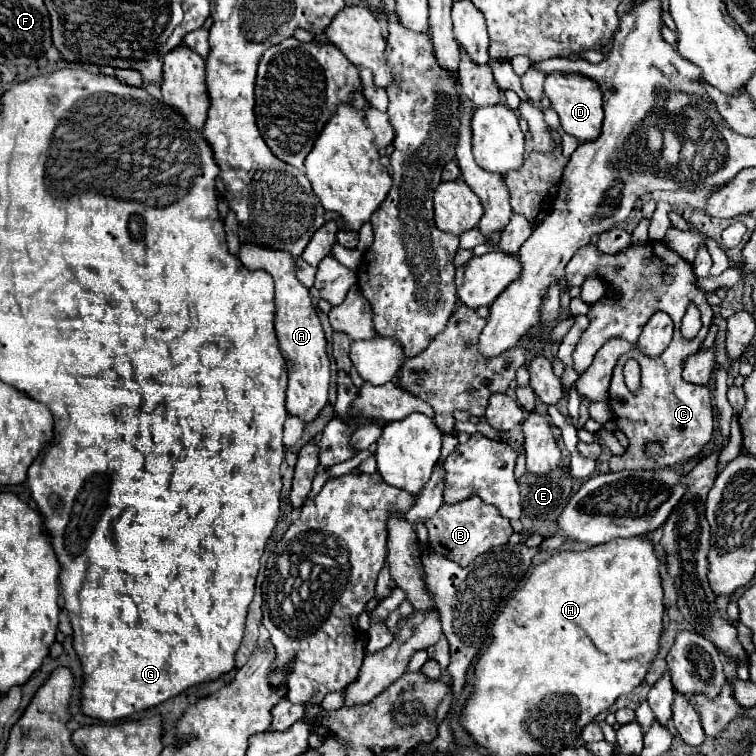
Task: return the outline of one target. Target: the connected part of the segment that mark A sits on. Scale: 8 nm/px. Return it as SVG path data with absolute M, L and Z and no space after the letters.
M242 244L238 258L250 270L266 270L274 278L276 286L276 316L274 328L288 368L288 390L286 390L286 410L300 416L304 422L312 422L318 412L328 402L328 382L330 382L330 360L326 354L326 336L318 318L318 308L312 302L310 290L296 278L296 260L290 252L280 252L272 248L262 248L256 244Z

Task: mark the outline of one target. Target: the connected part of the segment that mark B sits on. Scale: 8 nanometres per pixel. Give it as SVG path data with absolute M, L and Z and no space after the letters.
M476 496L452 506L444 504L438 510L438 516L426 522L426 528L429 535L428 544L432 549L430 552L444 554L448 560L454 560L460 566L468 566L476 556L492 550L494 546L506 544L512 534L510 522L504 516L500 516L500 512L494 506L482 502Z

